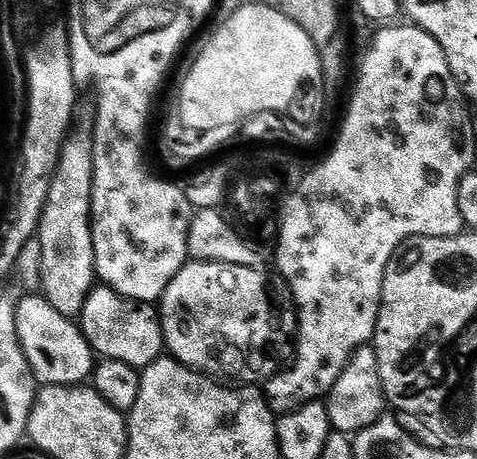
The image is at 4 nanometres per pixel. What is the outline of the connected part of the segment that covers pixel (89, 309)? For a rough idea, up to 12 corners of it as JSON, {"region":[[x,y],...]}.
{"region":[[92,287],[81,326],[96,356],[142,369],[165,351],[158,310]]}

